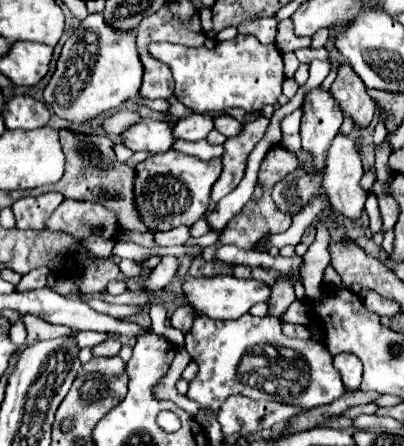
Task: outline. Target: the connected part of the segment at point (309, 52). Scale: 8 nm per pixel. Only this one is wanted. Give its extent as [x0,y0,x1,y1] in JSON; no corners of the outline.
[294,48,328,64]

